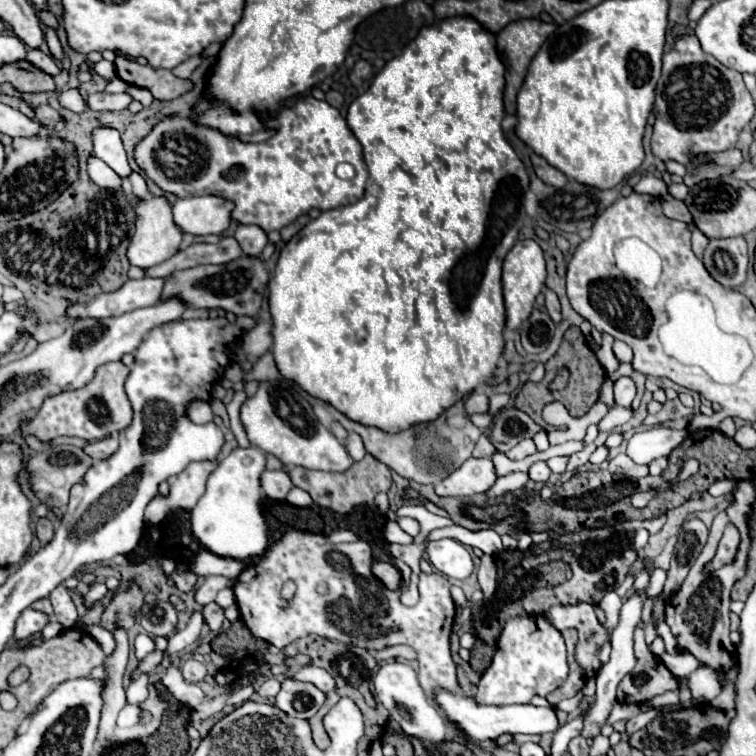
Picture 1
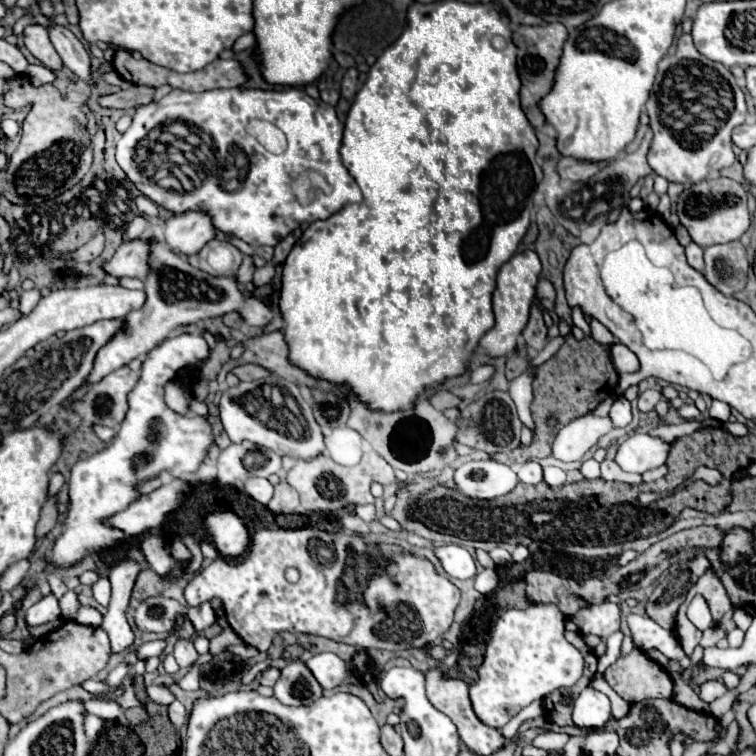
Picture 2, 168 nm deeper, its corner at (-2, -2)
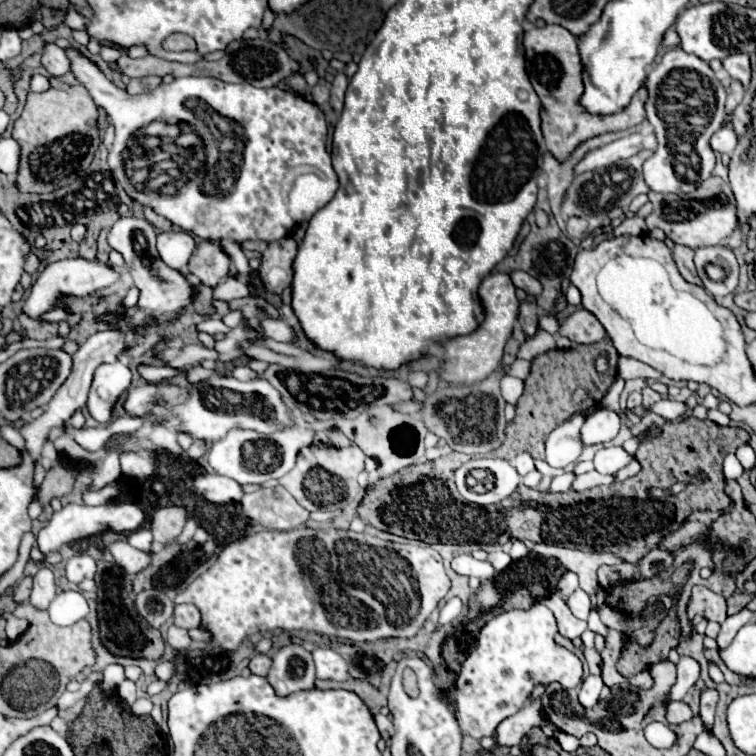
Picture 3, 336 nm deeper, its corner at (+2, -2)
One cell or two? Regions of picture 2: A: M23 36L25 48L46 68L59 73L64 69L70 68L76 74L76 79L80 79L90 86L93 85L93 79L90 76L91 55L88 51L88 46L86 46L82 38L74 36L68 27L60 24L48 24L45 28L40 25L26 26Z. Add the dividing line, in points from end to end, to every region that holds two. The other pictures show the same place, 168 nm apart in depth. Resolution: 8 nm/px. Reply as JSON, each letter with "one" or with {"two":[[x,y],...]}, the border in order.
{"A":{"two":[[45,27],[49,41],[61,59],[64,68]]}}

